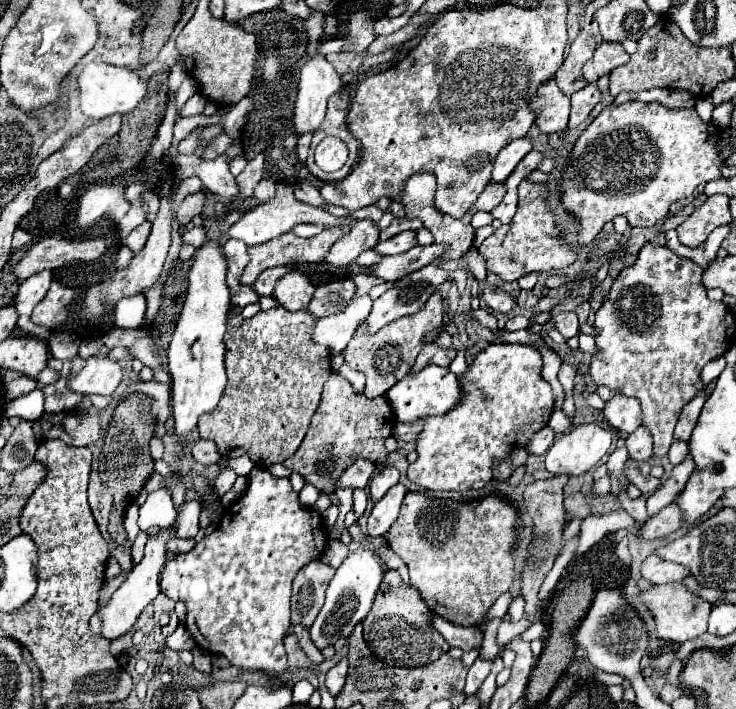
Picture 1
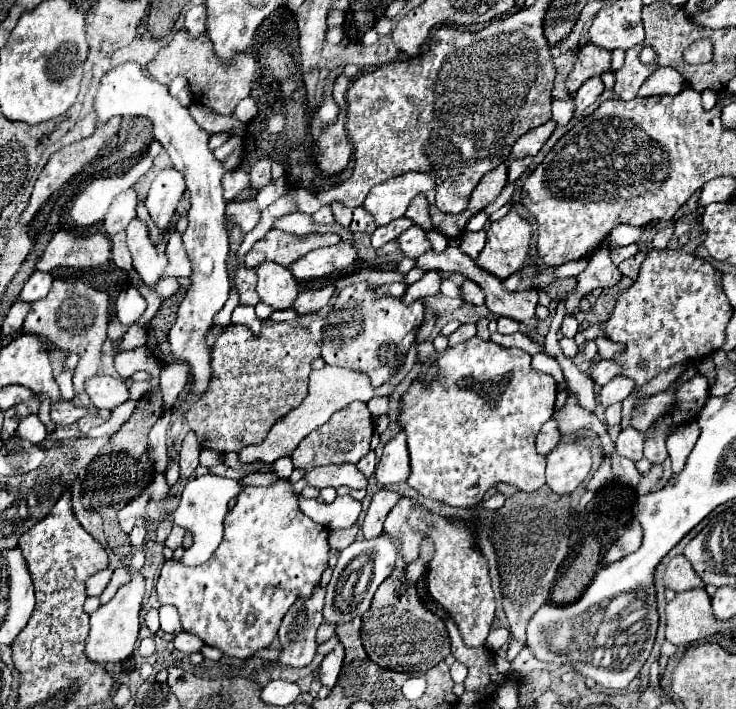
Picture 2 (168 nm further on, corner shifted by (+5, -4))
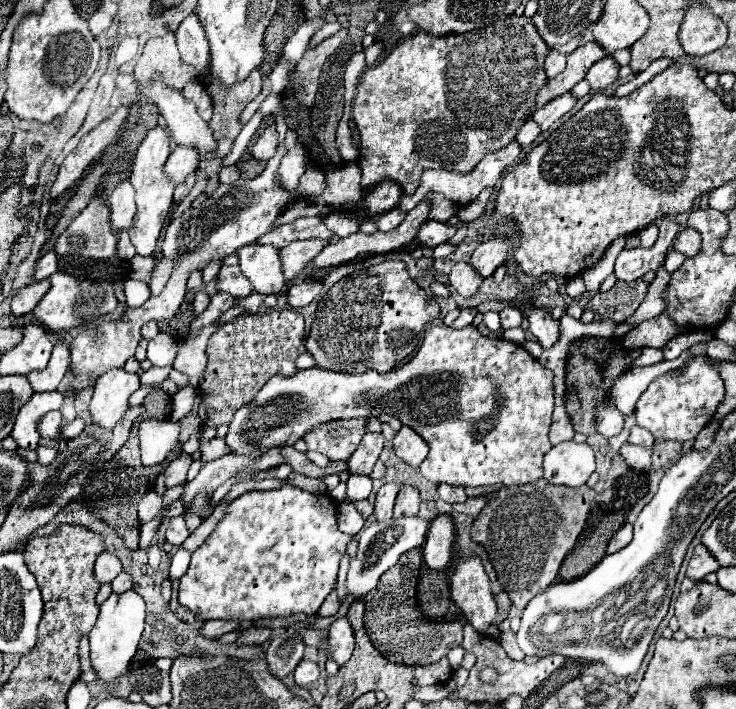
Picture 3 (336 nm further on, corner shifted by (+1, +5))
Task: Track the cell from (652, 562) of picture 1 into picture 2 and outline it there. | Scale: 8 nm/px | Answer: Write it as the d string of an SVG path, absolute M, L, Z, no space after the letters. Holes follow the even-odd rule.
M679 555L679 557L671 559L671 563L667 567L665 585L667 585L667 589L673 589L673 591L689 591L695 587L703 587L703 581L695 573L695 569L691 569L689 561L683 555Z

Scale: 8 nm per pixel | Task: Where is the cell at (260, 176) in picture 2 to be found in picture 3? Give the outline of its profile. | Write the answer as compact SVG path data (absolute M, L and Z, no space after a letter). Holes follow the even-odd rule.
M271 126L271 128L267 128L267 130L261 134L261 138L253 144L251 154L253 154L255 160L267 162L267 160L275 154L275 148L277 148L277 130L275 130L275 126Z

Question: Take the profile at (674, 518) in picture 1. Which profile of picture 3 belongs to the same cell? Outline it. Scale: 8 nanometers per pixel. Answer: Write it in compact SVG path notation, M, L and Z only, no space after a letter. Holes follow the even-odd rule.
M623 524L623 526L615 532L615 536L611 538L611 542L609 542L609 546L607 546L607 554L613 554L613 552L625 548L631 540L633 540L633 526L631 526L631 524Z

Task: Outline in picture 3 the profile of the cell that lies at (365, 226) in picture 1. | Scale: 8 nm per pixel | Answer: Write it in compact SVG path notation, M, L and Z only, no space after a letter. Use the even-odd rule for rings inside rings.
M305 240L305 242L293 242L287 248L281 248L279 254L285 268L285 278L291 282L301 272L305 272L307 264L315 260L327 244L329 244L327 240Z

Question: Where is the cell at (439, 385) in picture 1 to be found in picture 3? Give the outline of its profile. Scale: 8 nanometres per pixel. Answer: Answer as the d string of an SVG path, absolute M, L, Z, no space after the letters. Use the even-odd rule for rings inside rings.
M463 308L463 310L461 310L461 314L459 314L459 318L457 318L451 326L453 326L453 328L463 328L463 326L469 326L469 324L473 322L475 314L477 314L477 308Z

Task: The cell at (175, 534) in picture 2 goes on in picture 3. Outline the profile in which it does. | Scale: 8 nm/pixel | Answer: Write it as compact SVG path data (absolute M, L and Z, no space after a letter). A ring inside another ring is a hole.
M175 516L167 528L167 542L171 542L173 546L181 546L183 540L189 536L189 530L185 526L185 516Z

